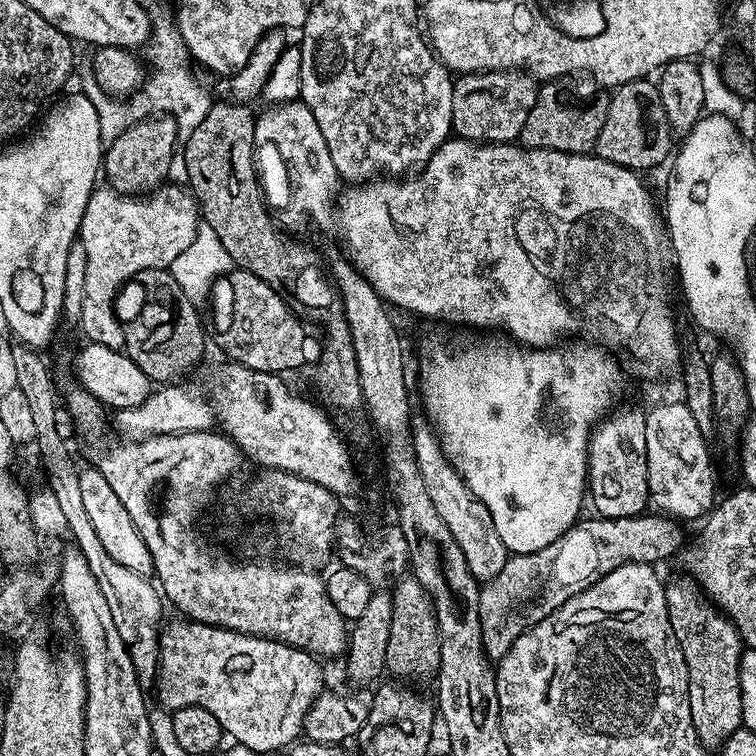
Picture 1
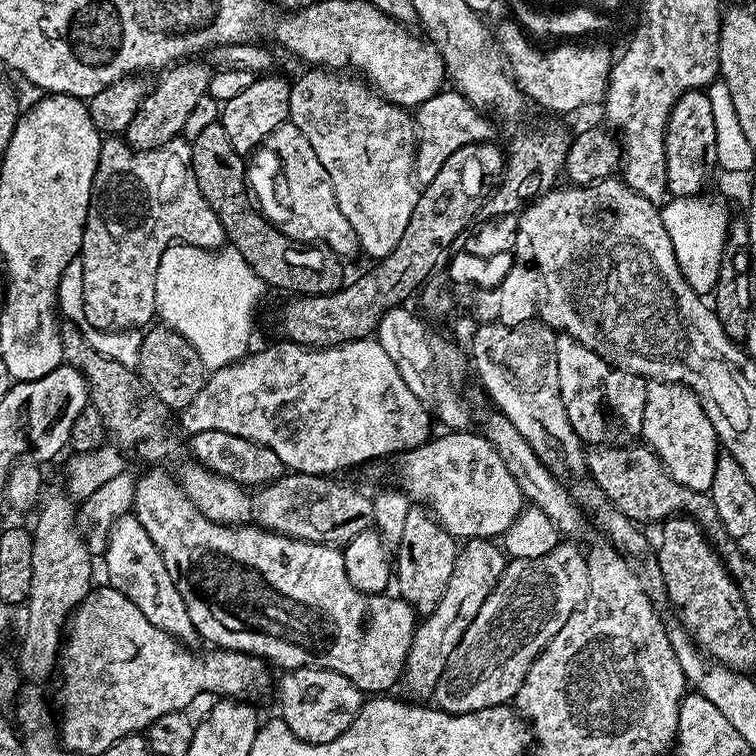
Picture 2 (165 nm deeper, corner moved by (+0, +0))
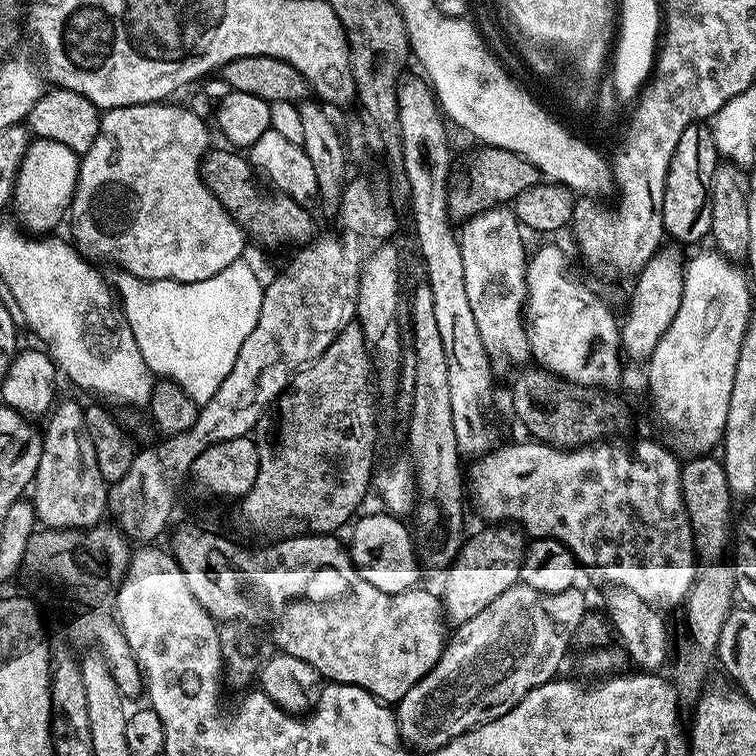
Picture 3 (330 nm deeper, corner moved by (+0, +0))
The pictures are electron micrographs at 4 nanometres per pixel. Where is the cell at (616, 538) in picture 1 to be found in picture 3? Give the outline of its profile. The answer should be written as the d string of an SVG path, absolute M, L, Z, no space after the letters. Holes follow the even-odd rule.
M517 582L512 587L505 590L502 594L498 594L494 598L494 602L490 602L490 606L486 606L486 610L482 610L478 614L474 614L474 618L470 618L464 624L459 625L455 629L456 633L451 633L450 639L447 641L444 653L440 655L440 661L432 667L418 683L408 691L408 693L399 700L395 705L396 720L400 724L400 738L404 741L409 749L431 754L434 750L438 750L442 745L447 744L449 734L459 734L467 732L476 727L478 724L485 724L487 720L494 720L501 712L509 709L512 705L519 702L523 696L530 694L530 690L534 690L538 686L542 686L547 680L553 679L557 675L556 672L560 668L560 663L564 660L564 651L568 648L568 643L574 640L574 637L580 631L580 623L584 621L586 609L584 609L584 596L580 593L579 587L567 588L565 592L539 592L534 590L530 585L523 582Z

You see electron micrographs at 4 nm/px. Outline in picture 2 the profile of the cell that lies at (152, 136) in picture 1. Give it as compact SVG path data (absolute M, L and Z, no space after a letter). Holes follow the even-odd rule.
M177 62L171 65L159 77L161 80L157 82L156 88L154 84L138 106L133 121L126 131L128 147L145 152L151 148L161 148L166 142L177 139L185 131L192 112L201 106L202 97L208 91L212 74L212 68L203 62Z

